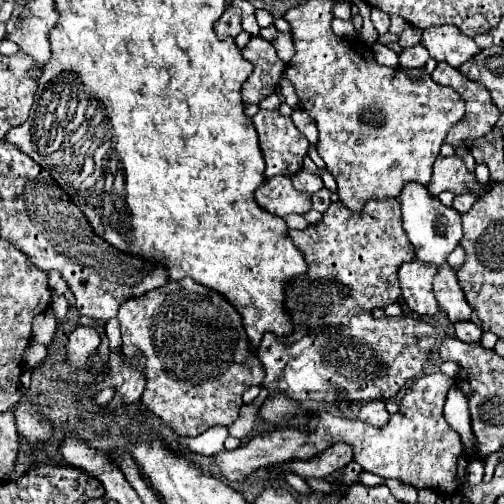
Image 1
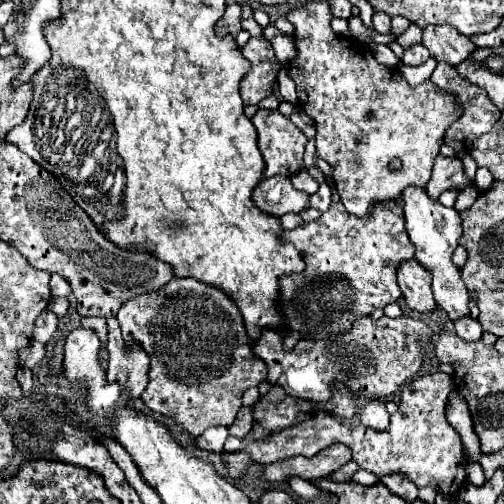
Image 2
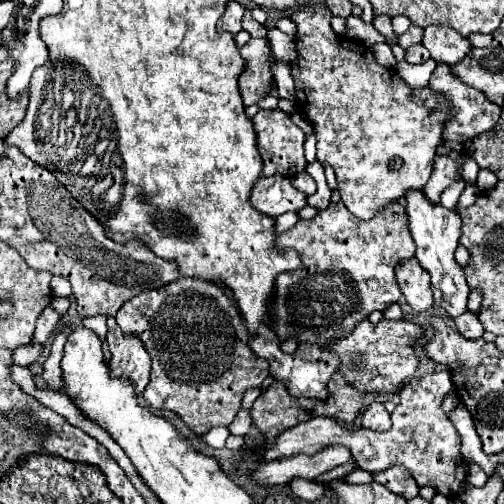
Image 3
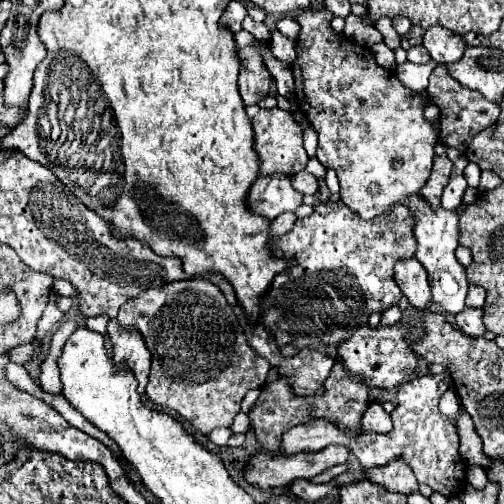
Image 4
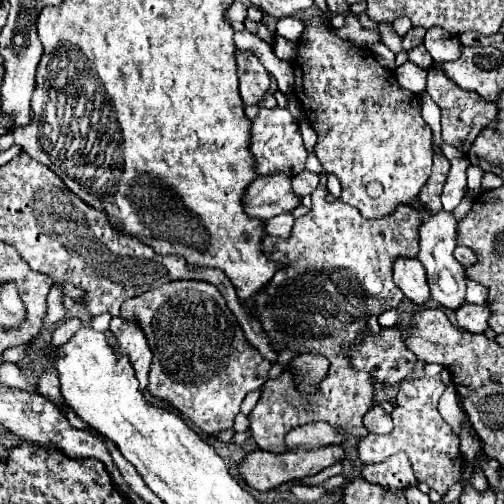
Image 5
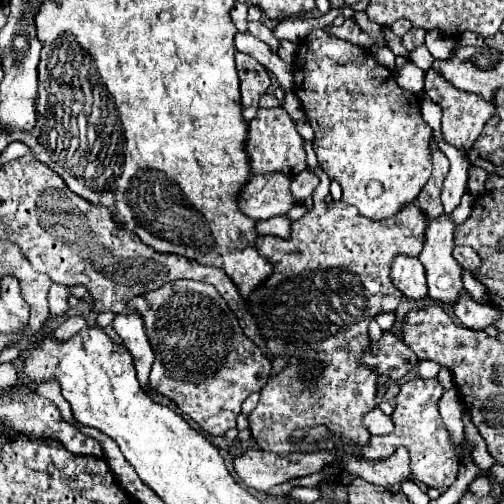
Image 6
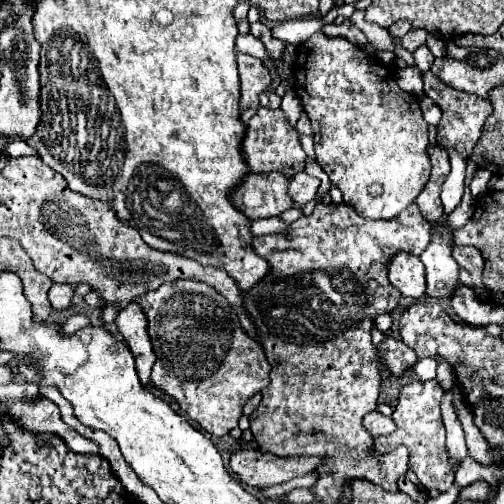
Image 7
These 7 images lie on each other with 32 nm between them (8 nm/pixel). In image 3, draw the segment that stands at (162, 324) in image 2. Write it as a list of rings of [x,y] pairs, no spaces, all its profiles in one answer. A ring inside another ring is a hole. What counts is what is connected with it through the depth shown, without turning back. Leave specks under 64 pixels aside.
[[[180,278],[156,290],[140,292],[128,300],[116,314],[118,326],[124,334],[136,334],[152,358],[150,382],[144,398],[156,410],[176,412],[196,434],[206,434],[214,426],[230,426],[240,410],[242,396],[248,388],[260,388],[270,368],[268,362],[252,352],[248,346],[248,330],[240,318],[234,302],[230,302],[220,286],[200,278]]]

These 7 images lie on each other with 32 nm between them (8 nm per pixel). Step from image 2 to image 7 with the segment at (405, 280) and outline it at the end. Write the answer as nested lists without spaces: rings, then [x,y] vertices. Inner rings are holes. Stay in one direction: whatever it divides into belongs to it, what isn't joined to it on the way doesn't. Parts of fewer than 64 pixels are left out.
[[[398,252],[388,262],[388,278],[394,288],[400,290],[402,296],[422,298],[426,290],[424,280],[424,264],[418,256],[408,252]]]

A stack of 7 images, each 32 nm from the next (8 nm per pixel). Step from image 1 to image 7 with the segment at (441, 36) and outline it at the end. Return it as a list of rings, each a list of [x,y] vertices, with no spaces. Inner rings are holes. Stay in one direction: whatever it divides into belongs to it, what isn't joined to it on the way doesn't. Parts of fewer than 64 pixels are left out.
[[[428,34],[428,42],[426,46],[430,48],[430,52],[434,56],[444,56],[444,48],[446,48],[446,38],[440,38],[436,34]]]

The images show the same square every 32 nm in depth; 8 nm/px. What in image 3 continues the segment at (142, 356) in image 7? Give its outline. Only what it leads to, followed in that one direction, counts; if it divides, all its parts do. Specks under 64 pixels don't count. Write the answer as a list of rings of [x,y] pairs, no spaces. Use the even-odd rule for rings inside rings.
[[[116,318],[107,320],[107,343],[111,358],[110,374],[112,376],[128,376],[136,384],[136,392],[142,394],[148,376],[150,376],[150,356],[138,336],[124,336]]]

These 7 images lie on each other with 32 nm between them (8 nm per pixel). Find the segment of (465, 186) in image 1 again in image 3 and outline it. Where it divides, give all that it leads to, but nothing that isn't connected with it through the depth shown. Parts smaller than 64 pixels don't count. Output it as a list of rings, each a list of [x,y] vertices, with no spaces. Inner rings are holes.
[[[436,156],[432,176],[430,176],[428,184],[422,188],[422,192],[432,204],[436,204],[436,202],[440,202],[440,194],[444,192],[444,188],[450,186],[456,178],[458,178],[456,162],[450,160],[448,156]]]

